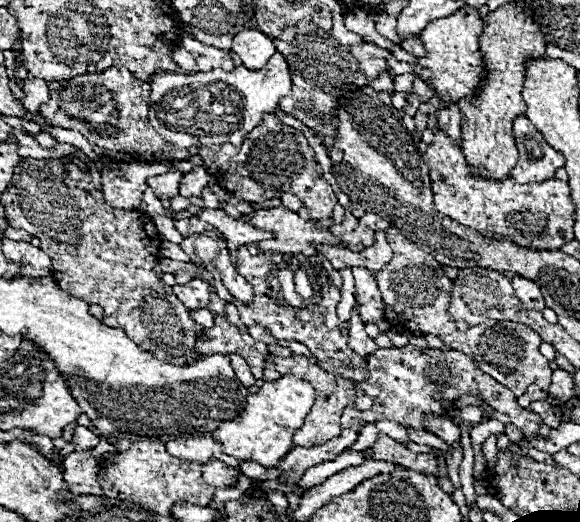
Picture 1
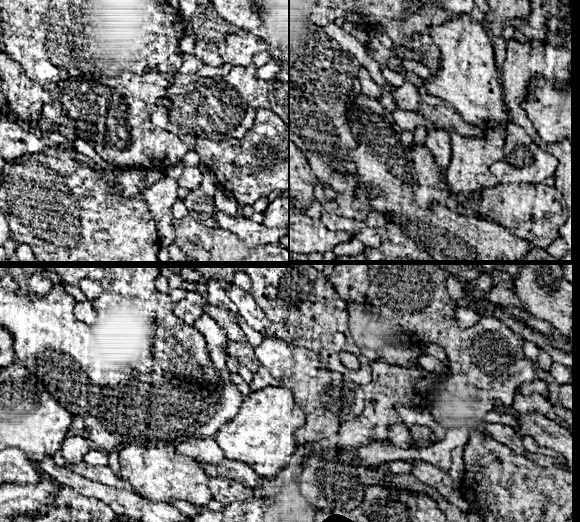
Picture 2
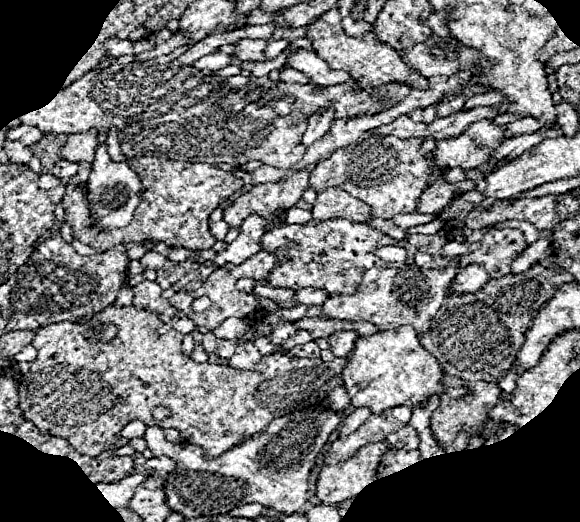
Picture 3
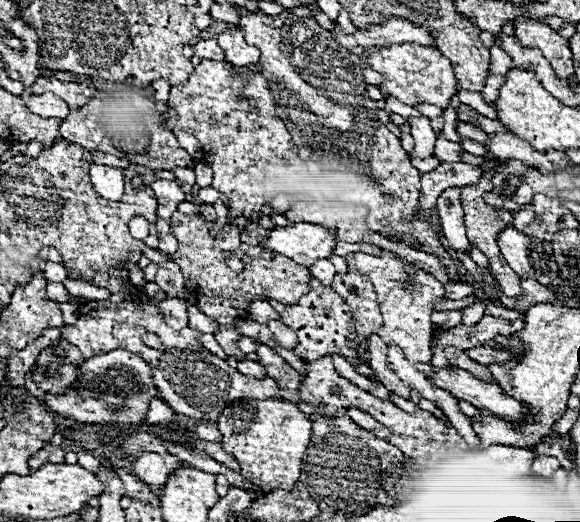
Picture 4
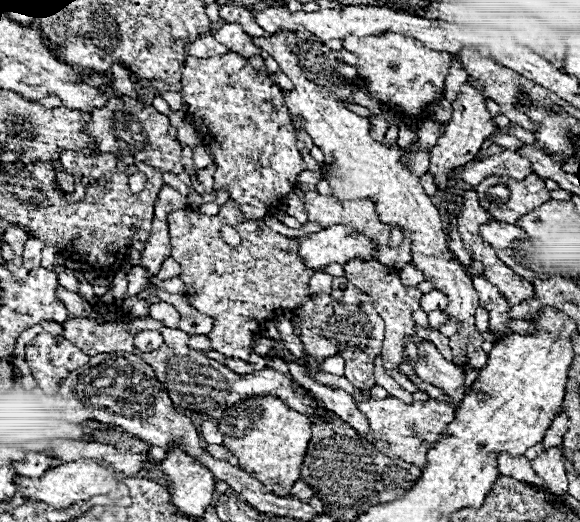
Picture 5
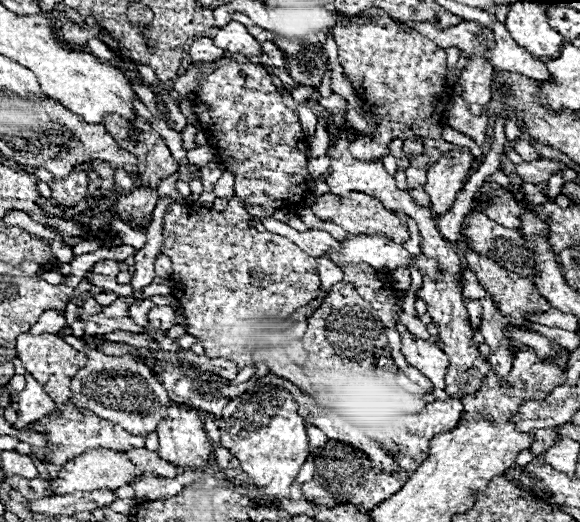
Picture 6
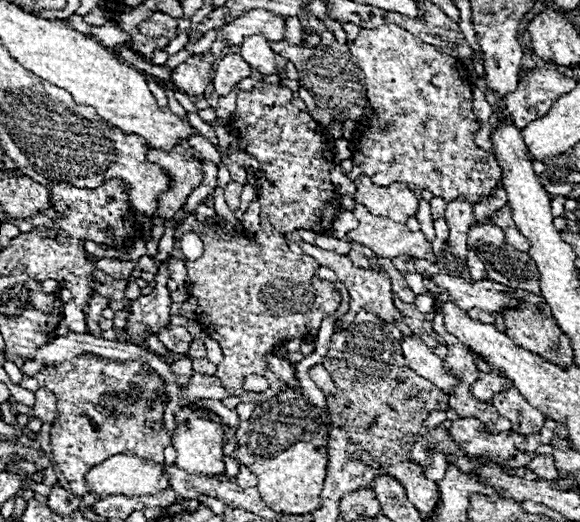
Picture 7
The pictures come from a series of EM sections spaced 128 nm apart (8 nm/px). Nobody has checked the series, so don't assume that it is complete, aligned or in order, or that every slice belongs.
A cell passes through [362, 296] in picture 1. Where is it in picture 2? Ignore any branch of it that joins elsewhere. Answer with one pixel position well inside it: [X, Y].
[359, 313]

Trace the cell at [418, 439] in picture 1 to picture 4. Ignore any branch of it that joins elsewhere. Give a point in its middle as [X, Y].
[364, 420]

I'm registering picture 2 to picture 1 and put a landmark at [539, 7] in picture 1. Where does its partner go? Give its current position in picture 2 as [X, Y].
[529, 5]

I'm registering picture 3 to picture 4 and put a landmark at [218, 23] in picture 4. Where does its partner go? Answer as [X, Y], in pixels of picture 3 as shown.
[48, 144]

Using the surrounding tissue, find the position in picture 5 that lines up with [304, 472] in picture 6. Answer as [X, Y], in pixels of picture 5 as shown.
[304, 472]

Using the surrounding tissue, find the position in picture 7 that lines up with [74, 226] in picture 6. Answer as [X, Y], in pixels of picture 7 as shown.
[96, 239]

